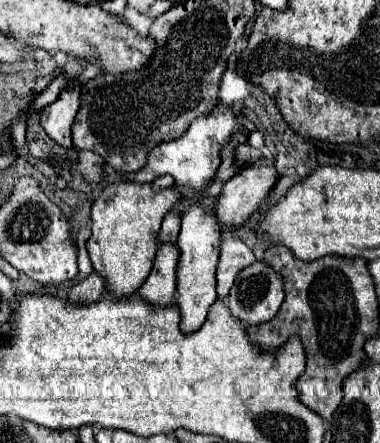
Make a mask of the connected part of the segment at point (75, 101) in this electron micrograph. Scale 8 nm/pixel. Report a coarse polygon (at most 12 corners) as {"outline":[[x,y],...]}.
{"outline":[[72,77],[60,97],[40,111],[44,131],[72,147],[72,123],[82,83]]}

